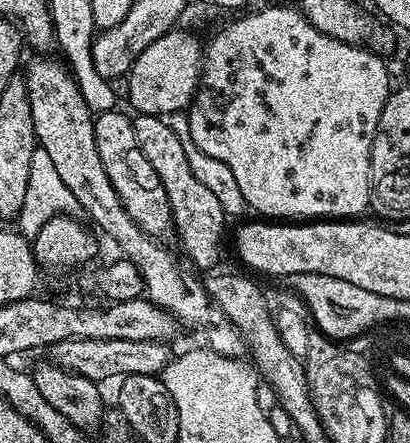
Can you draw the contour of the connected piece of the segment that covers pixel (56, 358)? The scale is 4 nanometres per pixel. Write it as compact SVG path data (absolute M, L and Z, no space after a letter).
M71 338L58 340L51 347L51 361L63 370L86 376L97 384L105 384L113 378L119 380L126 376L163 375L166 364L170 361L169 347L154 340L94 340L93 338Z

